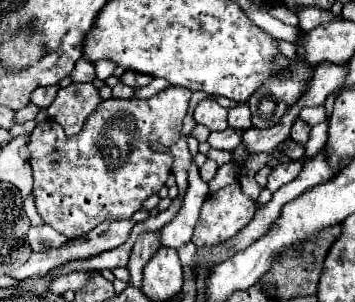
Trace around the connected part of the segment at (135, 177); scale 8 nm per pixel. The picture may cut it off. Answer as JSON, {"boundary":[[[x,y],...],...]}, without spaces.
{"boundary":[[[170,85],[168,89],[156,93],[150,99],[108,99],[90,113],[84,121],[82,131],[66,139],[62,125],[54,119],[46,119],[34,127],[30,133],[30,165],[34,171],[34,199],[38,215],[46,225],[56,229],[58,233],[66,235],[68,239],[76,239],[92,231],[102,221],[118,221],[130,219],[134,211],[140,209],[142,201],[160,191],[166,183],[172,167],[172,153],[168,151],[154,151],[152,145],[158,143],[162,147],[172,147],[180,139],[182,119],[188,111],[190,91]]]}

